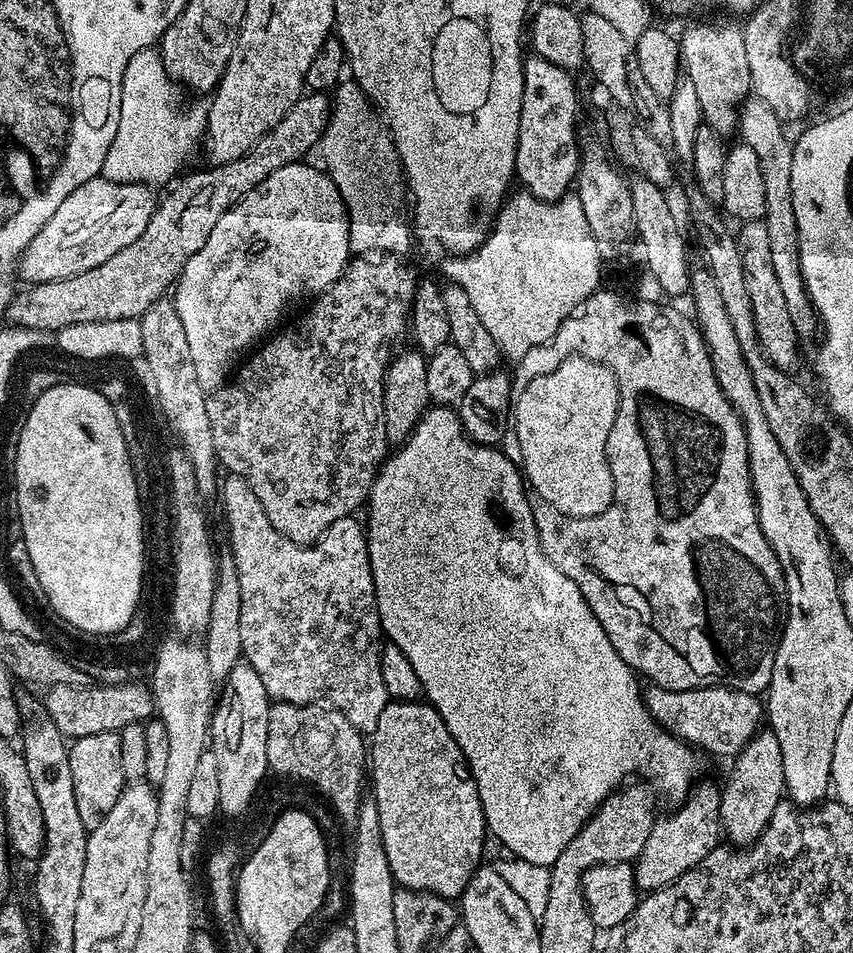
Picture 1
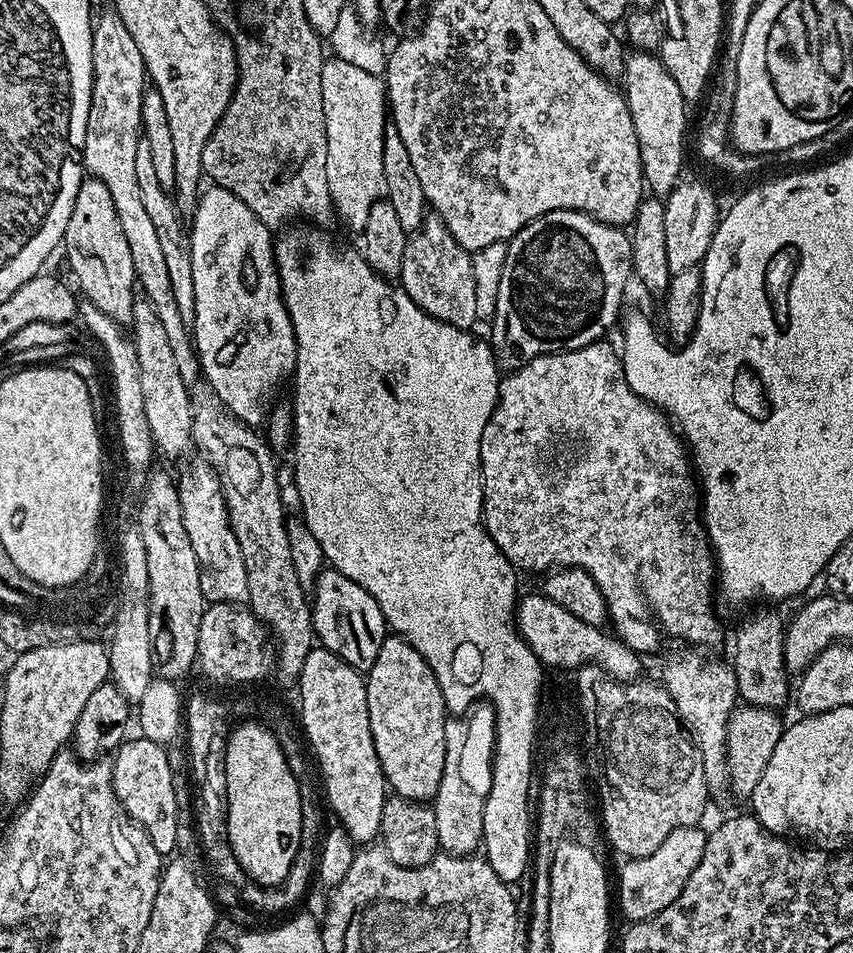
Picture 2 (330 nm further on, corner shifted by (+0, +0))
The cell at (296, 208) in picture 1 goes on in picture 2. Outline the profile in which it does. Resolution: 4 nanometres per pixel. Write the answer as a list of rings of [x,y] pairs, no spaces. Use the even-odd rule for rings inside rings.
[[[208,186],[201,191],[196,212],[190,217],[190,251],[194,270],[194,345],[203,379],[208,379],[207,387],[216,391],[240,421],[249,426],[263,425],[280,379],[291,377],[296,366],[296,339],[280,295],[273,233],[230,190]]]

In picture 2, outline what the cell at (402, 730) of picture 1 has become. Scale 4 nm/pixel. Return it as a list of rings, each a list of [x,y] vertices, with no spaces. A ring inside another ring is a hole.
[[[395,634],[385,635],[382,650],[374,658],[374,666],[366,674],[366,701],[369,703],[370,730],[373,731],[374,748],[378,762],[384,771],[387,787],[393,793],[407,800],[428,802],[433,799],[442,782],[442,772],[446,766],[446,722],[450,715],[444,706],[442,690],[430,670],[430,666],[406,642]]]

